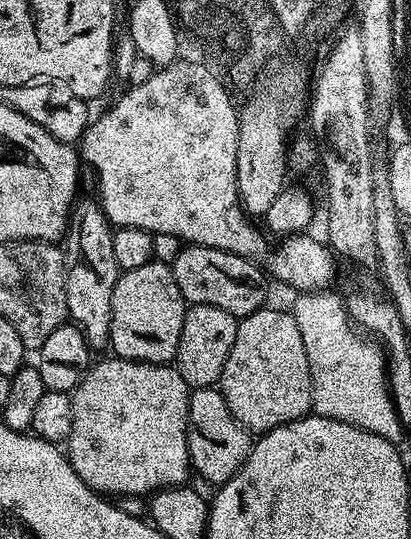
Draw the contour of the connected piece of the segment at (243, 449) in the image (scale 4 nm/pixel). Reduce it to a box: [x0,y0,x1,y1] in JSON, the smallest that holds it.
[187,388,253,486]

